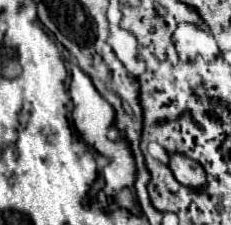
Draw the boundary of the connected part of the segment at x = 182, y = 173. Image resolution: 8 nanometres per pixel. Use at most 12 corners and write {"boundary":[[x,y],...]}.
{"boundary":[[171,153],[169,169],[185,187],[205,185],[205,171],[187,155]]}

